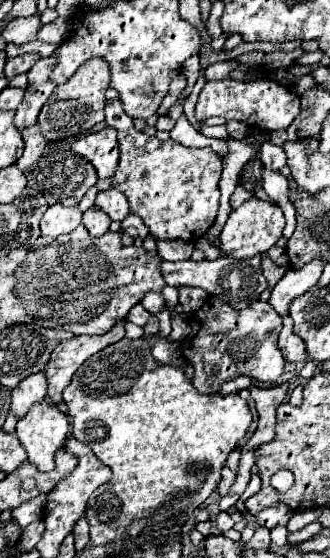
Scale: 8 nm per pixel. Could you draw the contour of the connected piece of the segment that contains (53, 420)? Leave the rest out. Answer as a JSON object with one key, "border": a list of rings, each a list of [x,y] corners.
{"border":[[[40,401],[18,421],[16,435],[28,451],[28,461],[42,471],[54,469],[54,453],[64,445],[70,419],[54,403]]]}

